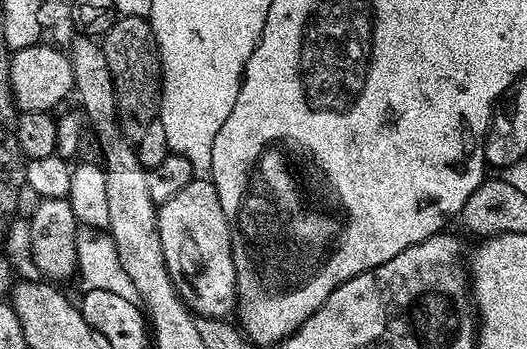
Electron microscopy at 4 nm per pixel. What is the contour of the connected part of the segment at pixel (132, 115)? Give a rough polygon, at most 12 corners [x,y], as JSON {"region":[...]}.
{"region":[[119,16],[100,41],[116,118],[137,143],[160,113],[149,20]]}

